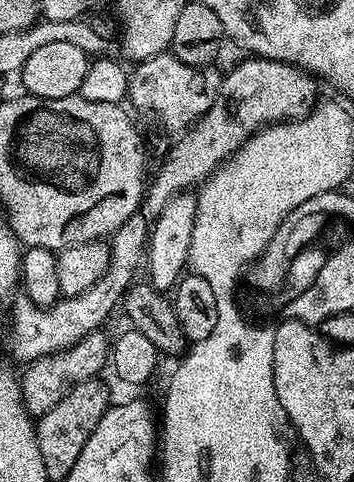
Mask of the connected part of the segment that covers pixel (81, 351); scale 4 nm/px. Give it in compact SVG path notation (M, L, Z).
M97 330L86 334L74 346L70 346L64 352L55 352L46 354L42 358L31 361L28 368L22 372L22 387L24 390L24 405L28 415L33 418L39 418L54 410L74 386L78 386L87 380L97 379L101 375L103 368L107 369L110 364L110 336L104 333L104 330Z

